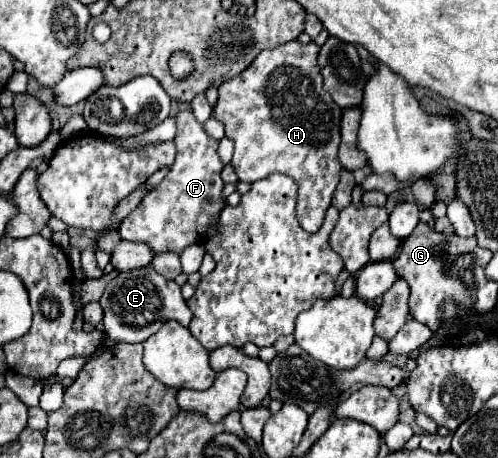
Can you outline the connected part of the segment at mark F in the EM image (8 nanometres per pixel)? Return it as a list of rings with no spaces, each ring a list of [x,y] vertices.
[[[179,111],[177,119],[177,157],[171,171],[165,179],[151,189],[141,203],[125,217],[119,225],[121,239],[147,243],[153,253],[173,251],[181,253],[191,243],[203,243],[205,231],[211,221],[217,221],[223,201],[219,199],[223,181],[221,181],[221,161],[217,157],[217,141],[207,137],[203,125],[197,123],[191,111]]]

